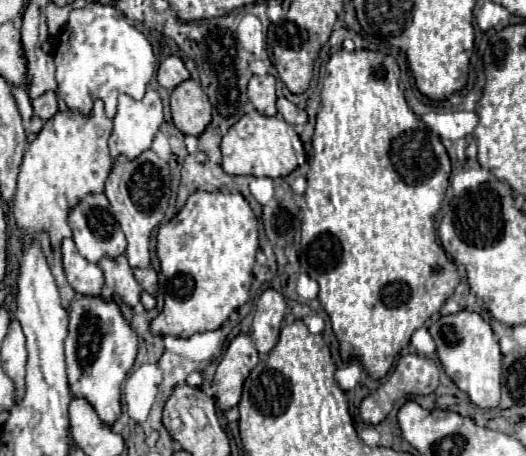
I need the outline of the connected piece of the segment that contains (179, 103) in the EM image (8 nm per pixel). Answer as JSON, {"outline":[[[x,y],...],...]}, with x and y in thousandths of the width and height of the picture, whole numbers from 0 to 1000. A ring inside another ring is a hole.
{"outline":[[[352,175],[325,202],[329,272],[363,298],[378,298],[401,268],[401,228],[378,180]]]}

